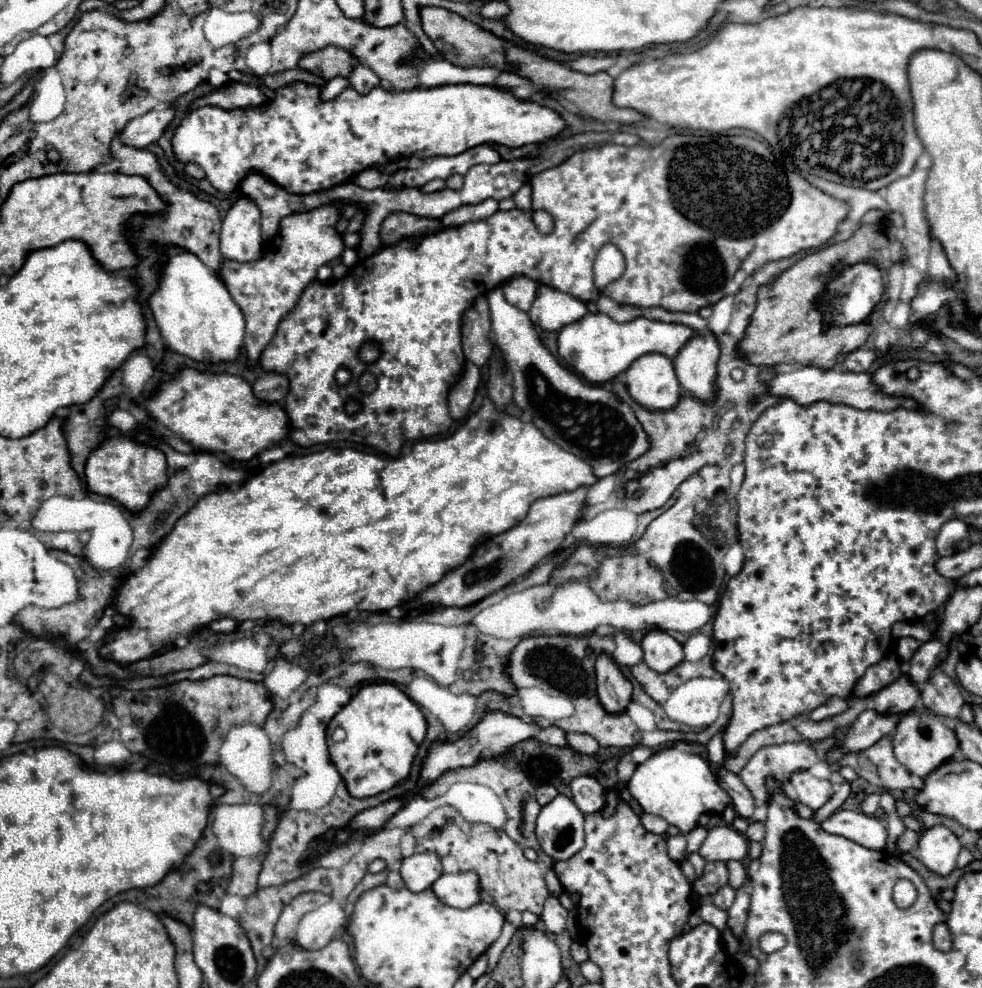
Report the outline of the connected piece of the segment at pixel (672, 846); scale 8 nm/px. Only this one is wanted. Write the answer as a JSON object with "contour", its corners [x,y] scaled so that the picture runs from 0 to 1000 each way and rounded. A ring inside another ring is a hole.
{"contour":[[[689,844],[689,846],[683,846],[679,850],[679,858],[681,858],[681,866],[689,872],[696,872],[700,870],[698,866],[698,846],[696,844]]]}

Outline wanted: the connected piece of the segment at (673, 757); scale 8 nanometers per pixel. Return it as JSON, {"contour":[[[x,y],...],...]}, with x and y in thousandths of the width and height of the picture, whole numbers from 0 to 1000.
{"contour":[[[690,751],[669,759],[659,771],[651,773],[641,789],[641,802],[651,812],[655,822],[669,824],[681,834],[689,836],[696,844],[702,844],[706,838],[710,838],[710,830],[714,824],[736,822],[736,818],[744,810],[724,783],[720,769],[708,762],[704,755],[696,752],[698,751]]]}

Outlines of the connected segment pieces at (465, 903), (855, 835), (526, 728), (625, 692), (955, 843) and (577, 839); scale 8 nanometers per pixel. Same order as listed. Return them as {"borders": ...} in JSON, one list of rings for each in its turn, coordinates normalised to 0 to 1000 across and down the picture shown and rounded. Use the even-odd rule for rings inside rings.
{"borders":[[[[465,883],[451,885],[441,895],[441,903],[449,909],[451,915],[461,919],[480,919],[490,913],[490,897],[488,887],[484,883]]],[[[852,820],[848,826],[836,832],[836,838],[844,844],[852,844],[863,850],[869,850],[885,860],[901,858],[903,840],[897,834],[897,830],[891,826],[883,826],[867,820]]],[[[498,721],[494,723],[494,727],[482,737],[478,739],[474,745],[469,745],[467,749],[463,751],[443,751],[437,759],[437,765],[433,767],[431,771],[431,779],[429,779],[429,794],[433,794],[433,789],[443,789],[445,785],[449,785],[449,781],[455,781],[455,779],[461,779],[461,777],[467,777],[467,775],[482,775],[488,765],[496,763],[496,765],[510,765],[514,763],[522,753],[531,751],[531,749],[537,749],[537,747],[545,747],[549,751],[555,751],[555,753],[563,753],[563,755],[569,755],[569,757],[575,757],[577,755],[577,747],[575,747],[575,741],[567,735],[559,735],[559,737],[549,737],[545,733],[537,733],[537,731],[531,731],[529,727],[524,725],[516,725],[512,721]]],[[[612,662],[606,672],[608,680],[608,704],[612,715],[620,723],[632,723],[643,711],[643,690],[634,684],[632,676],[624,670],[622,664]]],[[[950,836],[938,844],[934,868],[952,885],[966,887],[975,877],[979,854],[977,848],[962,836]]],[[[569,804],[547,826],[547,848],[555,864],[565,872],[579,870],[596,854],[594,842],[596,824],[584,814],[581,808]]]]}

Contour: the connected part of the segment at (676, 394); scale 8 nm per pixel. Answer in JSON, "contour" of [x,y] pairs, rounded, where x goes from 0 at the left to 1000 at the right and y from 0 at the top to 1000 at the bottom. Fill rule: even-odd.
{"contour":[[[657,358],[649,362],[636,381],[643,403],[655,413],[681,415],[687,413],[693,403],[685,364],[675,358]]]}

